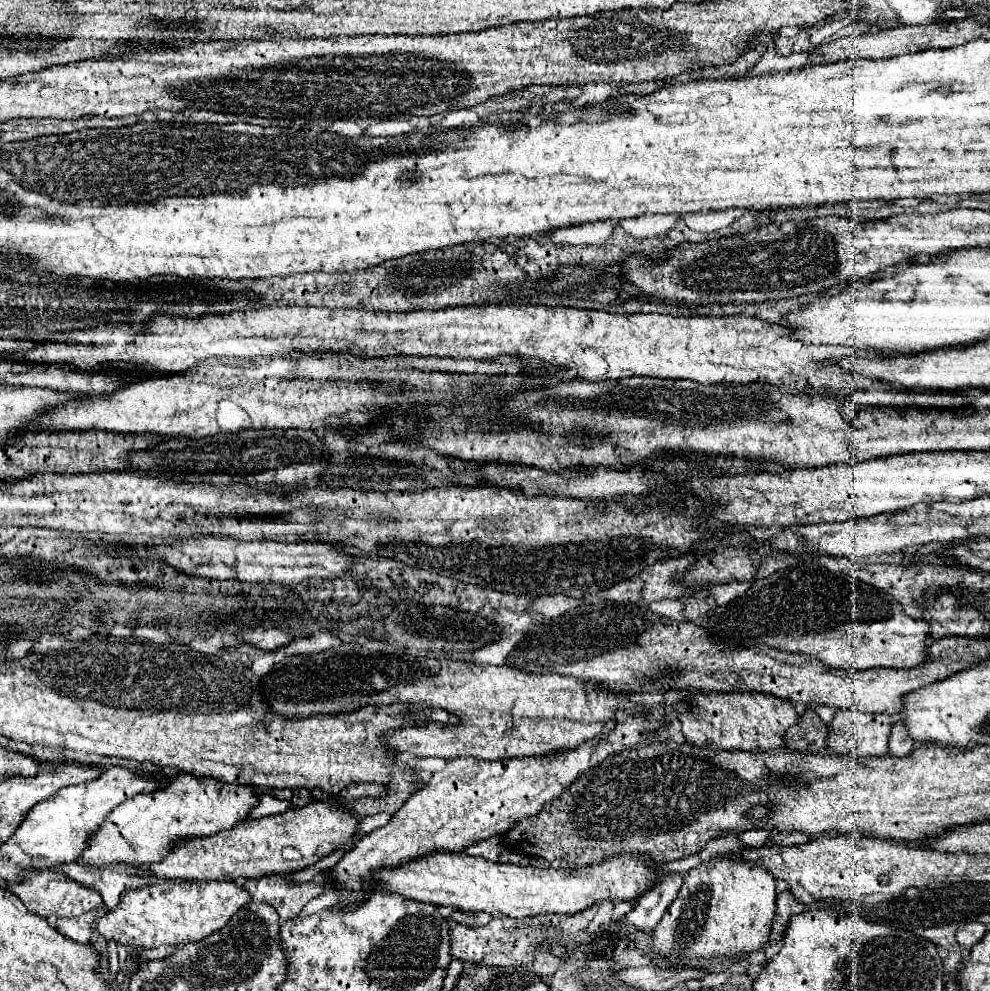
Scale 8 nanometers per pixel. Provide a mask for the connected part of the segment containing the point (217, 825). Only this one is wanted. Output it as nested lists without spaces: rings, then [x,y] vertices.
[[[179,774],[165,790],[137,794],[135,798],[117,806],[109,814],[107,822],[89,838],[89,844],[83,852],[83,862],[93,866],[107,866],[117,862],[149,866],[151,862],[167,856],[175,842],[195,836],[211,836],[233,828],[233,824],[245,820],[251,808],[257,804],[259,792],[253,786]]]

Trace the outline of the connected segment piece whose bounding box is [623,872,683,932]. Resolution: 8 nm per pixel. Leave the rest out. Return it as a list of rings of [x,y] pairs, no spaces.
[[[675,872],[665,874],[661,878],[661,884],[657,884],[657,888],[649,888],[649,892],[645,892],[645,896],[639,898],[639,904],[635,906],[635,910],[623,916],[623,922],[633,924],[639,930],[651,932],[657,926],[657,922],[663,918],[669,904],[677,898],[681,884],[683,884],[681,874],[675,874]]]

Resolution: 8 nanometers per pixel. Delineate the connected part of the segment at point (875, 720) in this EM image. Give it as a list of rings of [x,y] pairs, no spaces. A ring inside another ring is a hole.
[[[837,710],[829,724],[827,746],[837,754],[885,756],[891,726],[893,718],[889,714]]]

